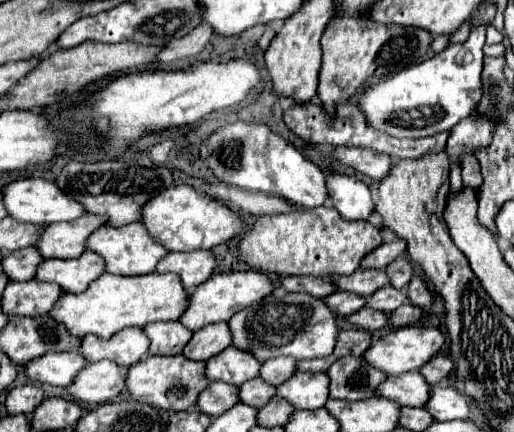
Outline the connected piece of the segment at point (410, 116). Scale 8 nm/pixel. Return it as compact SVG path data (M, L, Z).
M473 29L465 43L451 45L439 55L373 85L361 99L361 109L365 111L367 121L379 131L407 139L451 131L461 119L477 109L477 103L483 97L483 45L485 29Z

